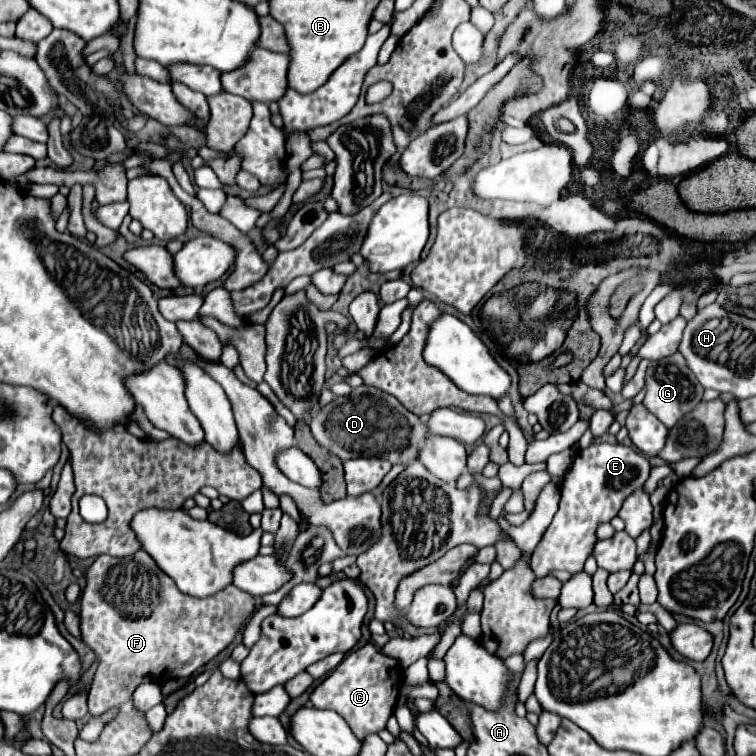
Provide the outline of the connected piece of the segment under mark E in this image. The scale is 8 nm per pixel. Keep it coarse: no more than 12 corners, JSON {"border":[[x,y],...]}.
{"border":[[592,443],[564,477],[532,555],[536,577],[582,571],[594,527],[646,483],[650,461]]}

